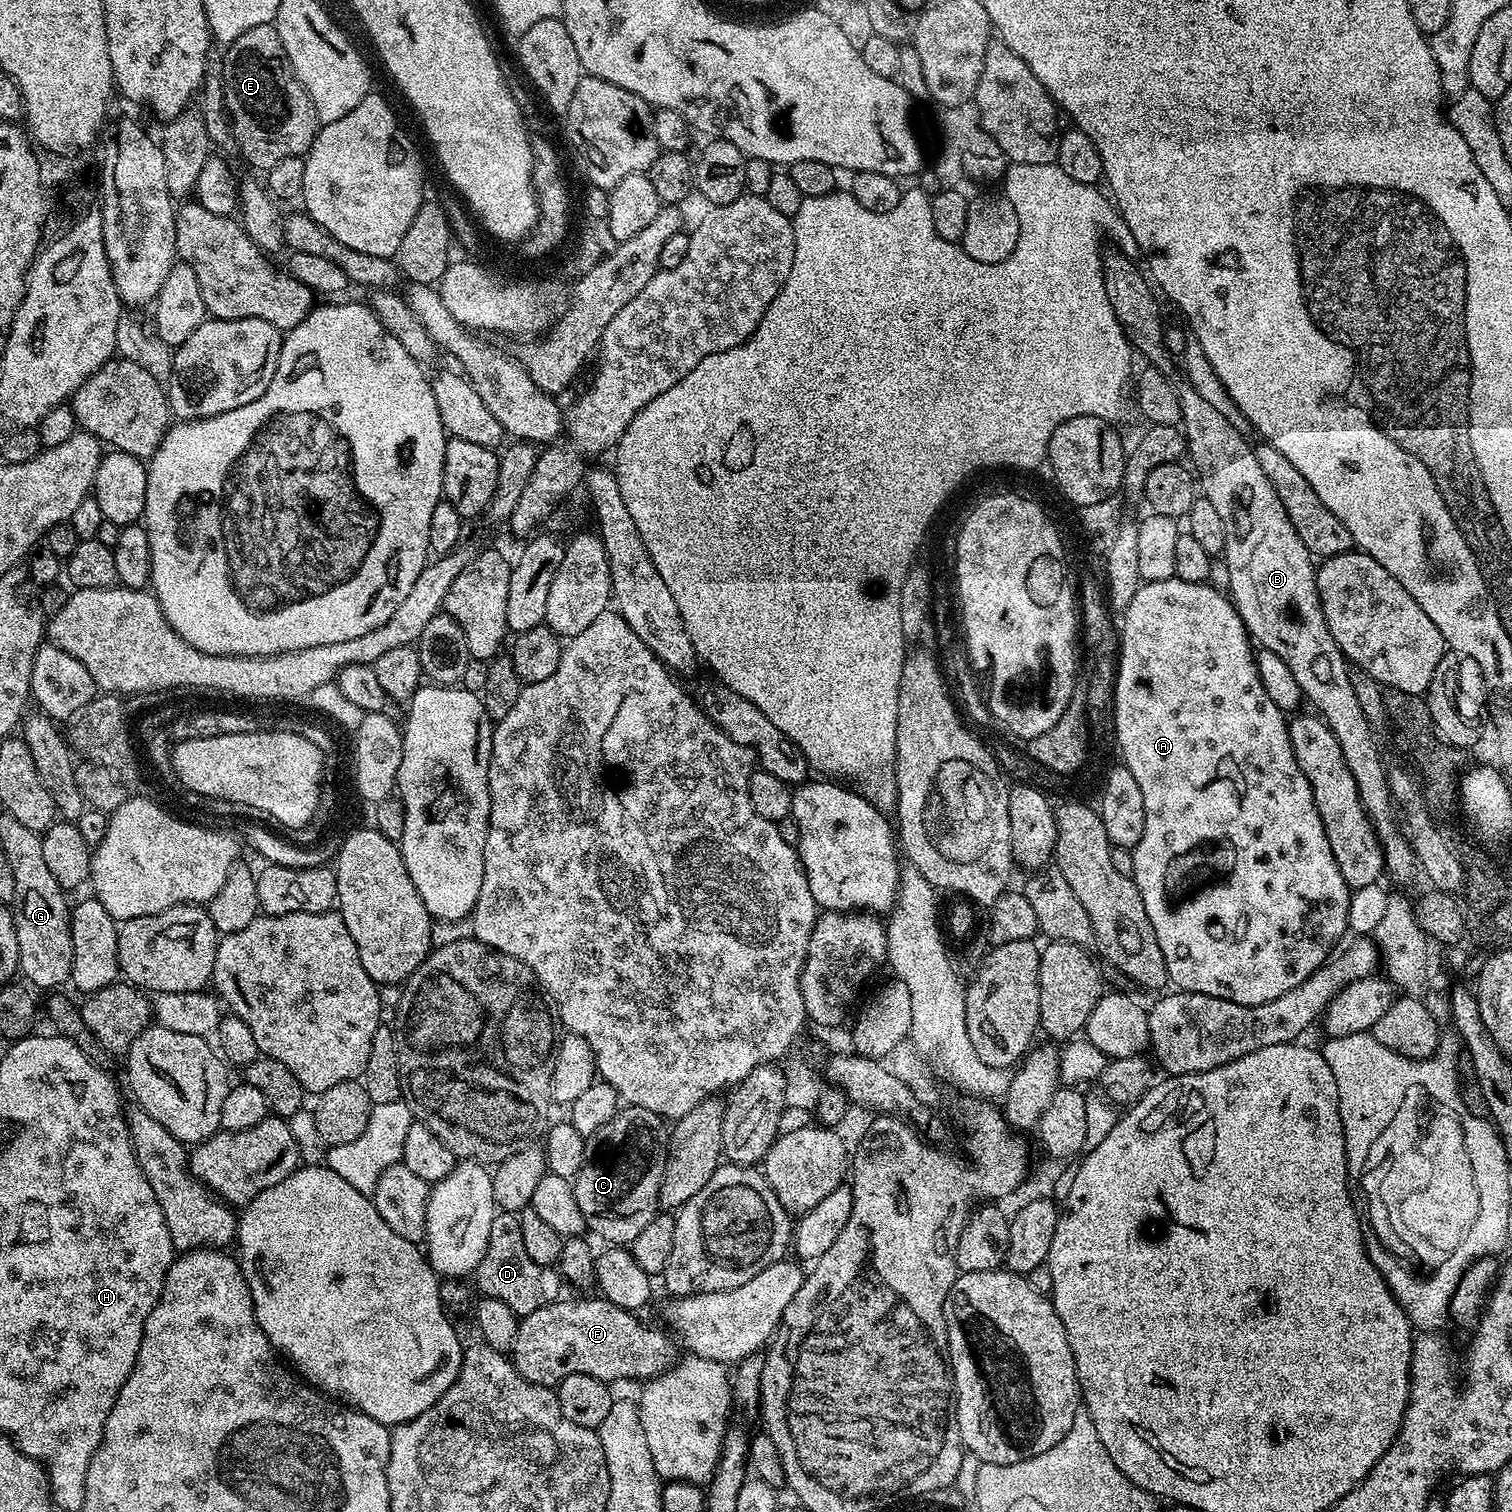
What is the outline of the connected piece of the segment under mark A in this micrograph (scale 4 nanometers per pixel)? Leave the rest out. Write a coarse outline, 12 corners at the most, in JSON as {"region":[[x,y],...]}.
{"region":[[1211,583],[1122,613],[1114,740],[1169,981],[1258,1006],[1350,889]]}

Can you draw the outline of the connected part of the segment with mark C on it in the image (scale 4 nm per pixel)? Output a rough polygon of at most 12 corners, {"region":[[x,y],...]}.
{"region":[[624,1106],[572,1189],[589,1233],[630,1246],[661,1211],[664,1117]]}

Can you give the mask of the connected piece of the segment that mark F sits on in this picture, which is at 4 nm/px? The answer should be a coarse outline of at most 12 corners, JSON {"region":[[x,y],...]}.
{"region":[[603,1298],[519,1317],[516,1373],[647,1382],[677,1341]]}

